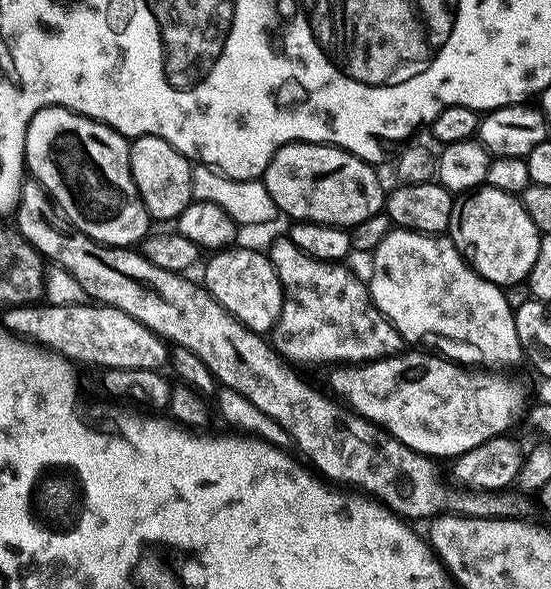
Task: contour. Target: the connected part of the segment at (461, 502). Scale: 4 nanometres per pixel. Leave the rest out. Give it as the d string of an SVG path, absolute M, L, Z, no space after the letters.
M33 179L22 182L19 199L17 201L16 216L18 225L16 231L25 241L41 253L47 262L63 269L80 283L85 296L91 302L100 305L111 305L119 308L125 314L138 320L149 331L169 343L171 346L192 351L212 371L214 380L223 389L240 391L248 403L260 407L264 415L276 419L284 431L288 431L291 442L311 461L309 464L327 482L337 483L342 487L349 487L359 494L365 495L391 509L394 514L409 519L411 522L436 517L444 513L456 513L460 517L512 517L526 519L531 515L531 498L517 491L491 491L453 487L449 489L444 482L438 481L438 469L433 460L422 453L412 451L412 447L404 447L393 437L370 421L365 421L360 414L342 404L333 396L321 393L314 385L309 385L295 366L287 361L273 344L263 334L244 327L231 313L224 311L220 303L197 280L189 281L189 276L172 271L164 271L164 267L156 267L156 263L149 261L137 248L121 245L101 245L79 229L67 227L68 222L62 216L57 205L51 201L45 187Z

